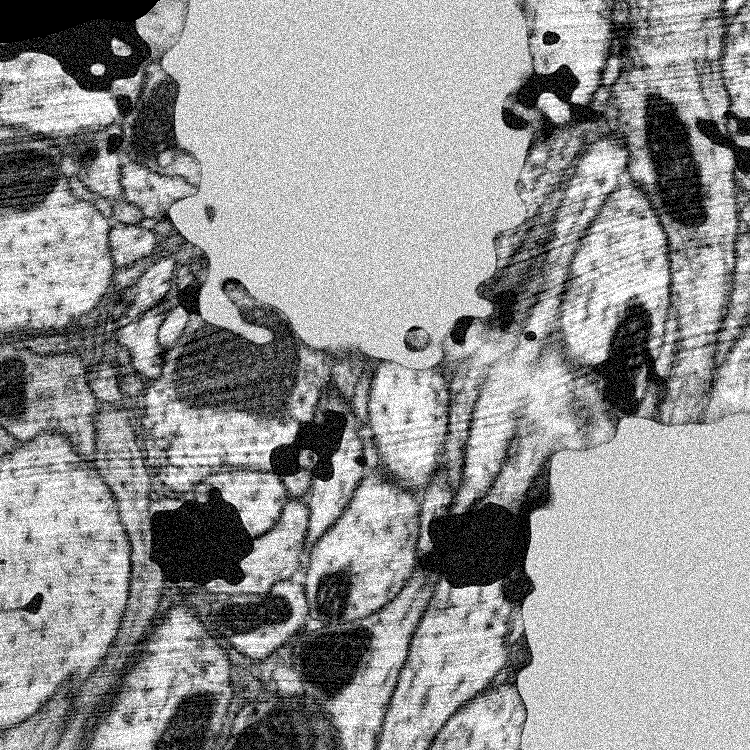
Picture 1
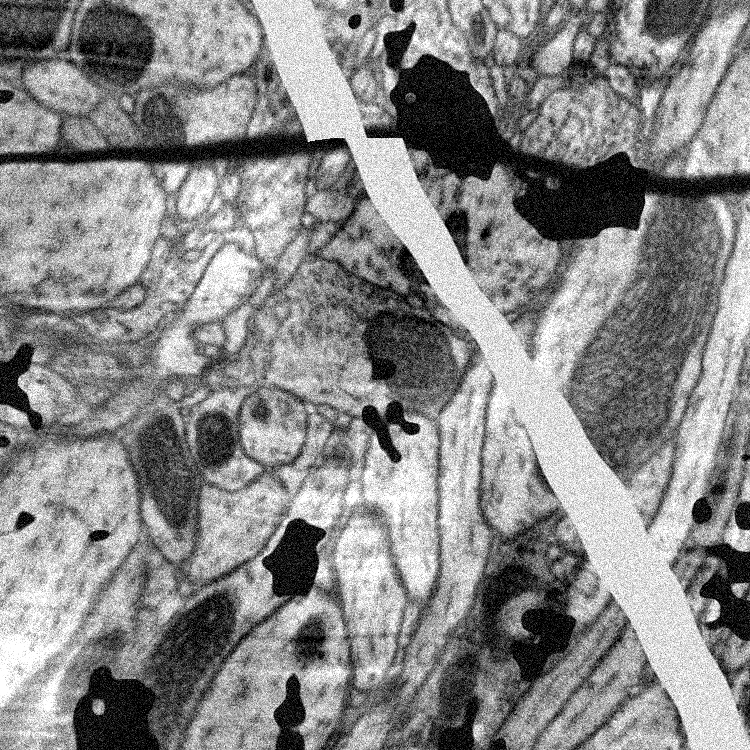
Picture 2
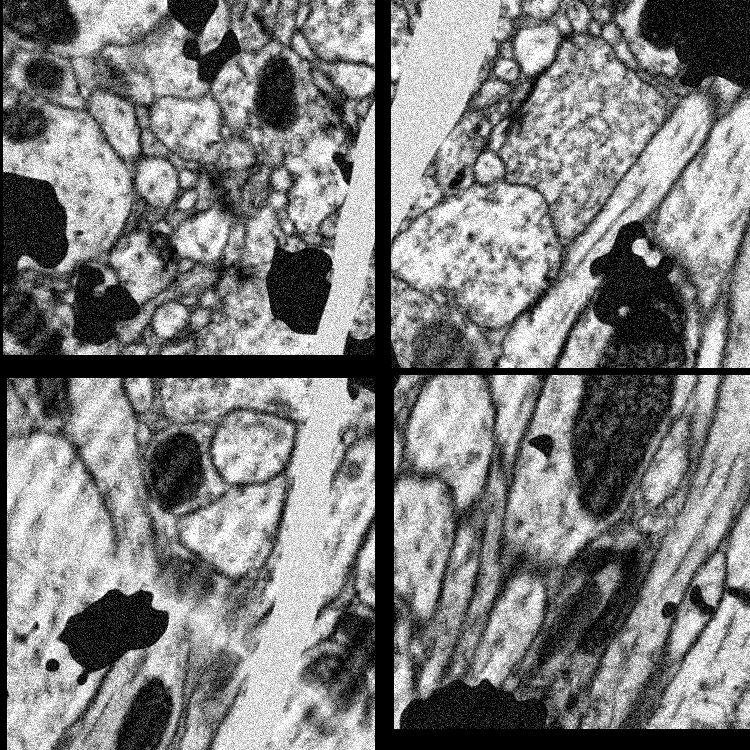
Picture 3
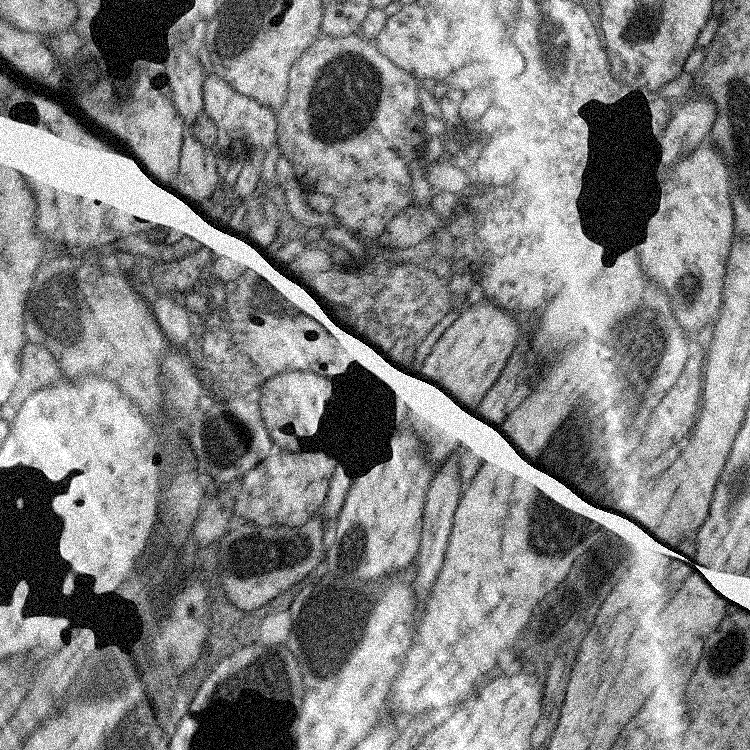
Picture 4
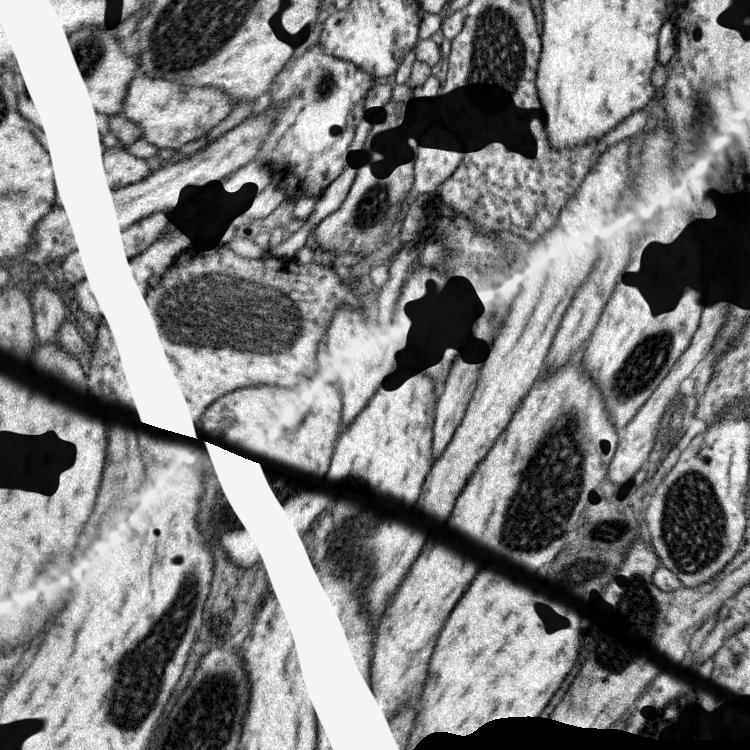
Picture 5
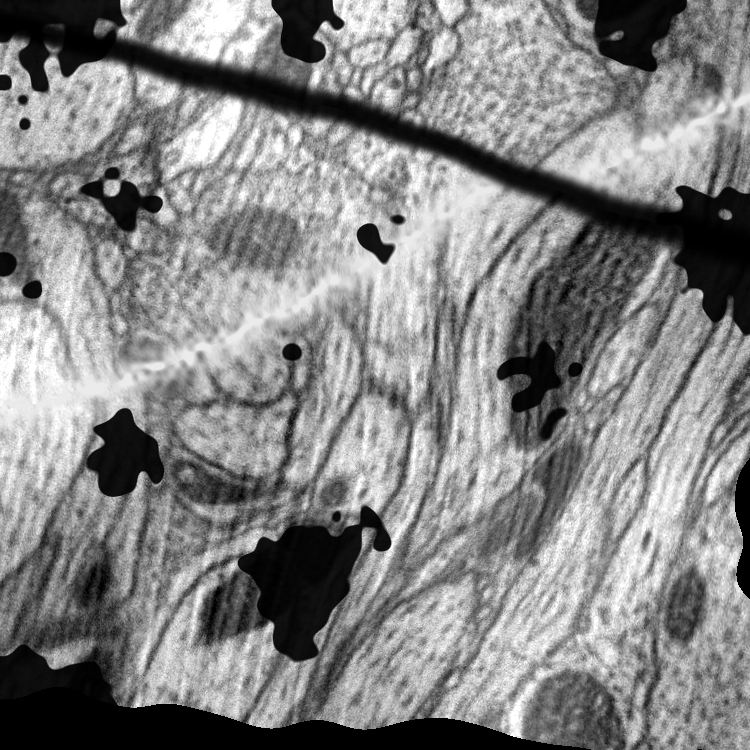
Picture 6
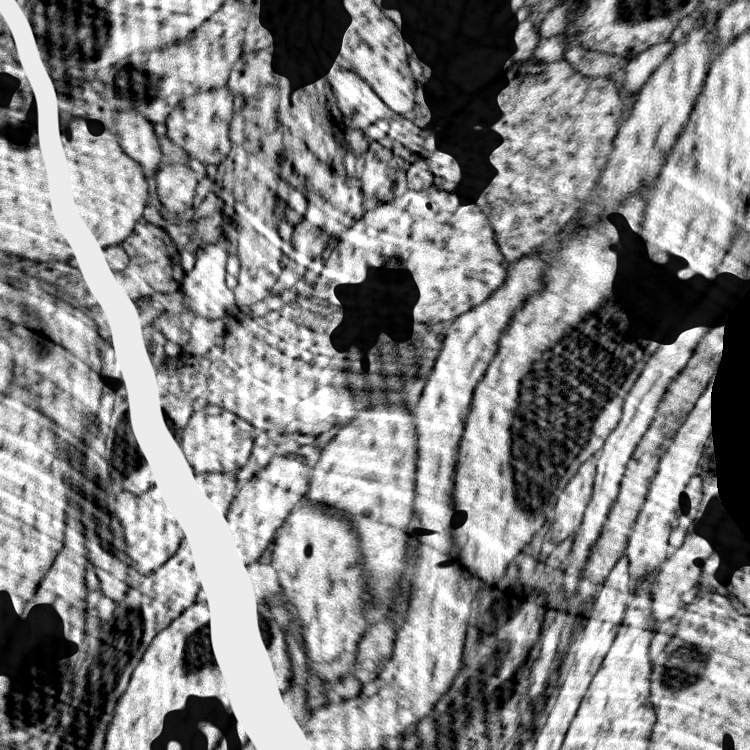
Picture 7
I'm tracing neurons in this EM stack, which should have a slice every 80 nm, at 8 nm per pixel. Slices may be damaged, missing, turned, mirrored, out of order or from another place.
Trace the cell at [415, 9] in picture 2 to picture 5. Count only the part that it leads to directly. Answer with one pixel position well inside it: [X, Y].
[379, 31]

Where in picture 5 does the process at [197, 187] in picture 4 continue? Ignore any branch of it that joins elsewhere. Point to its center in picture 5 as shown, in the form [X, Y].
[121, 171]

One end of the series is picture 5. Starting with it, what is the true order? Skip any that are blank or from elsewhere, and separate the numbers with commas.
5, 1, 4, 6, 3, 7, 2

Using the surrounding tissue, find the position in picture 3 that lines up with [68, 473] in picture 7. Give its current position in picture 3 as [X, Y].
[112, 514]

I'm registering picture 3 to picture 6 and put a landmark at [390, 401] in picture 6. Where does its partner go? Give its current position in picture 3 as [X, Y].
[442, 462]

